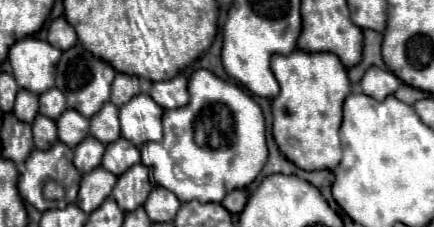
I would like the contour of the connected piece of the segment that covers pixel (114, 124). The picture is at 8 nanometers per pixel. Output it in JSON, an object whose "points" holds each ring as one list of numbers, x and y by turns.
{"points":[[106,102,98,114,94,114,90,118,90,134,104,142,116,142,120,138,120,124,118,124,118,108,112,106,110,102]]}

